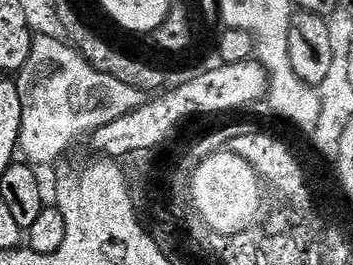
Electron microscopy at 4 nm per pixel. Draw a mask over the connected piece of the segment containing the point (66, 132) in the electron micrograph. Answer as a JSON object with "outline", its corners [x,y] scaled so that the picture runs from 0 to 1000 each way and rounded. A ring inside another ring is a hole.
{"outline":[[[116,121],[93,140],[88,211],[48,306],[65,370],[54,566],[68,600],[105,634],[156,615],[241,506],[272,502],[422,381],[408,336],[337,309],[320,283],[278,268],[204,170],[167,166]]]}

